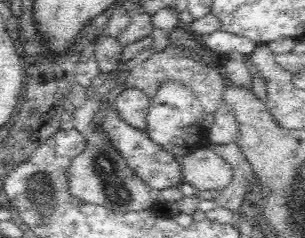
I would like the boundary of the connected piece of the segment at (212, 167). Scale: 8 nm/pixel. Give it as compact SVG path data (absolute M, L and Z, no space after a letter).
M205 147L188 154L180 165L185 183L200 191L222 190L230 185L234 177L232 166Z

